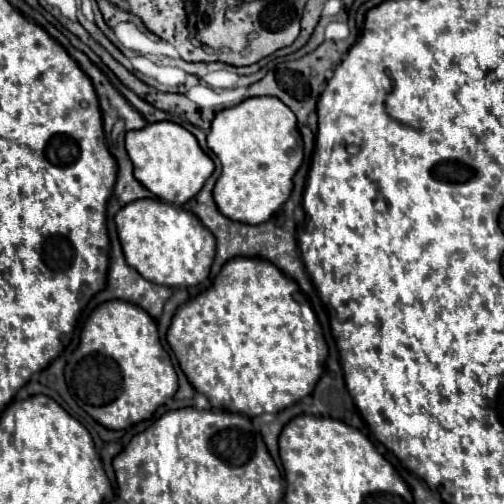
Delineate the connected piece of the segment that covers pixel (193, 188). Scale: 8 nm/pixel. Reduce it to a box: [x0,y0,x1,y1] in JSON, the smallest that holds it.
[126,121,214,205]

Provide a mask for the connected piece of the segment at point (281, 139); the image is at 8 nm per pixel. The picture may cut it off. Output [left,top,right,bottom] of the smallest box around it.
[206,97,302,223]

